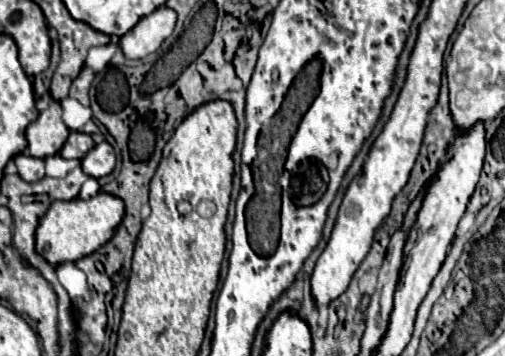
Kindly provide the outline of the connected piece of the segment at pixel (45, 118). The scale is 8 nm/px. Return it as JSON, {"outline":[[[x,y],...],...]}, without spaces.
{"outline":[[[50,100],[46,108],[40,110],[38,118],[28,124],[26,140],[28,140],[28,154],[34,158],[48,158],[60,152],[62,144],[66,142],[70,130],[62,120],[60,102]]]}

